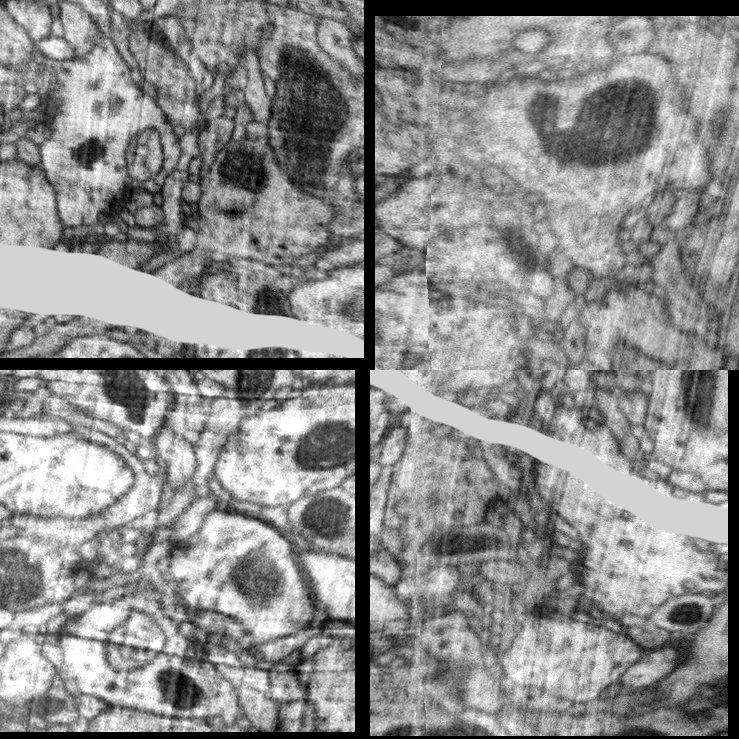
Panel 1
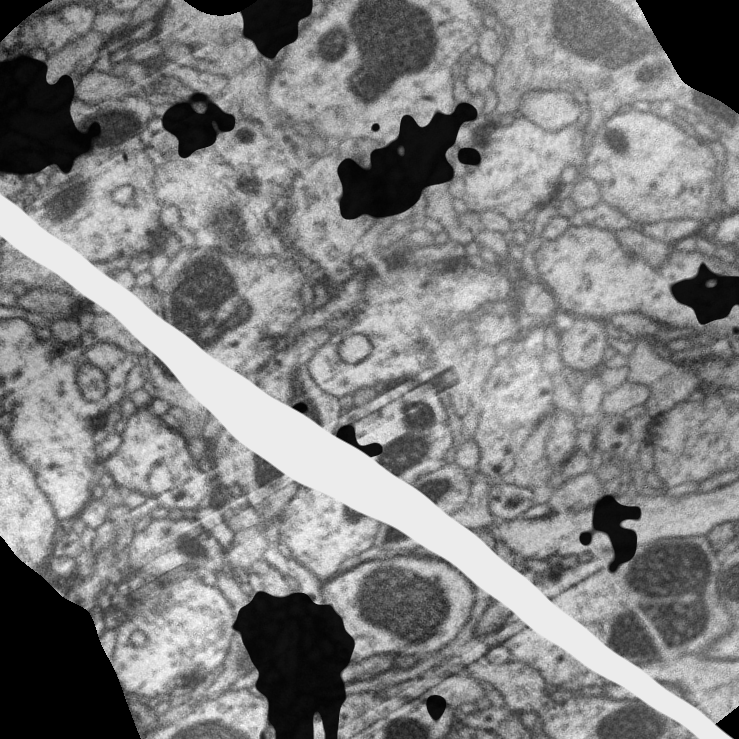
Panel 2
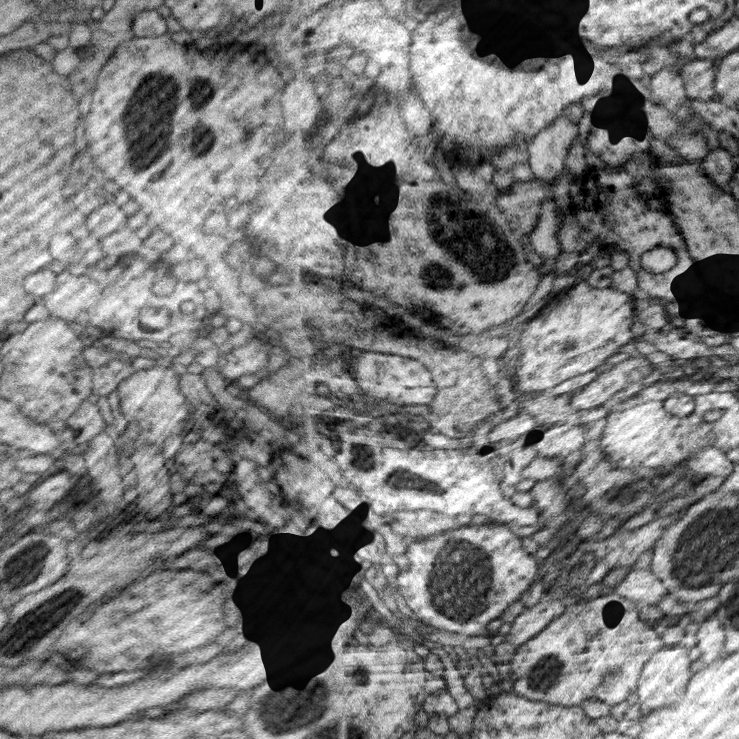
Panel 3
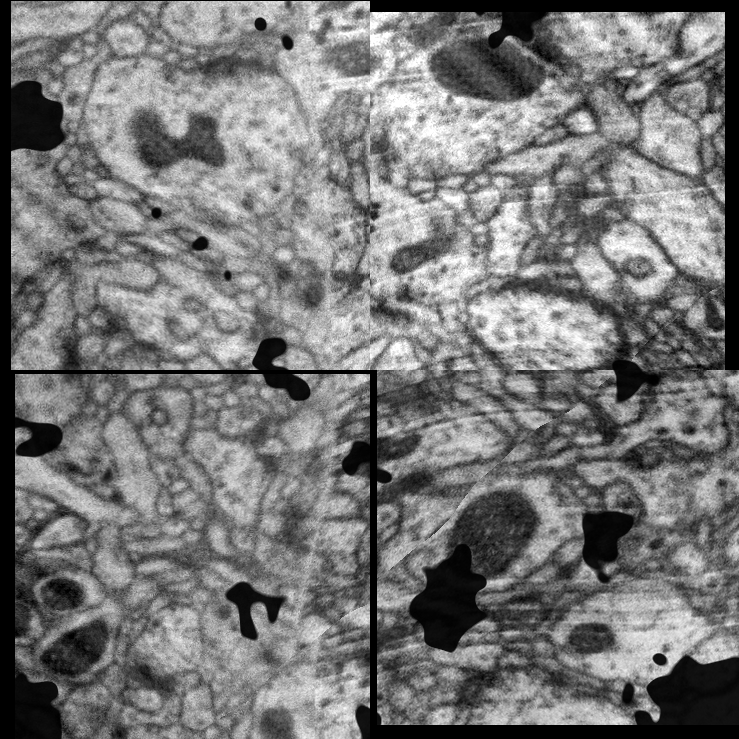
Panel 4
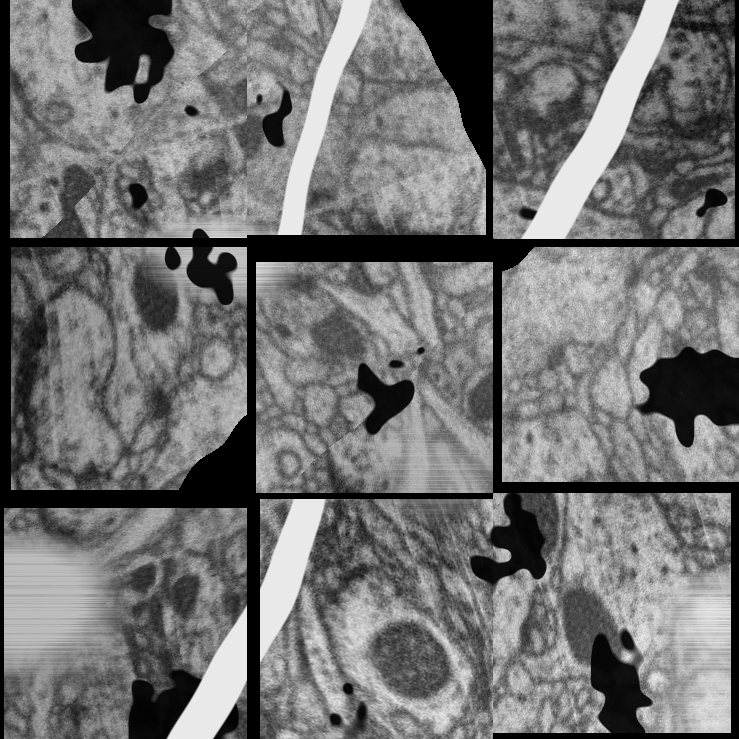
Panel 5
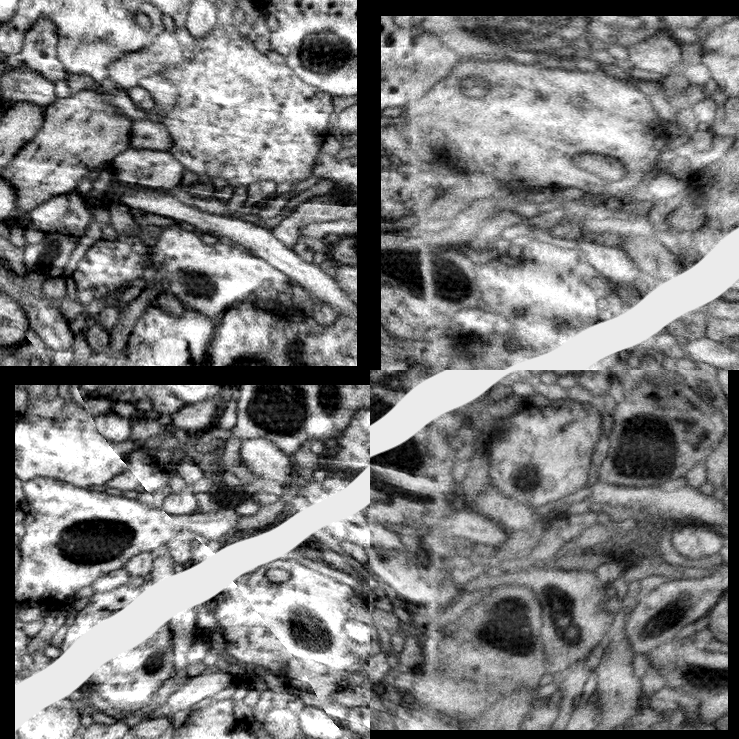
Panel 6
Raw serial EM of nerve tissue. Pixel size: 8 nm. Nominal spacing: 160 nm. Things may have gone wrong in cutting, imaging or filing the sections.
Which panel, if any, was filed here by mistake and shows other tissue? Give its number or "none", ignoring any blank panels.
none

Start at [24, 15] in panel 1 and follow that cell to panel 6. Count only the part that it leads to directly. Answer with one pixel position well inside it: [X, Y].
[17, 85]

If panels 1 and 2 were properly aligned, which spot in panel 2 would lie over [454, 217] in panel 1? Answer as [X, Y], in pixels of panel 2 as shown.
[316, 185]

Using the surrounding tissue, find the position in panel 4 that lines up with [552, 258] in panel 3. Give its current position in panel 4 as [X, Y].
[508, 243]

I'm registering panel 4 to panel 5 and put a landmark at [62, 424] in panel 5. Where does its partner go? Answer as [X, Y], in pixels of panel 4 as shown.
[735, 386]

